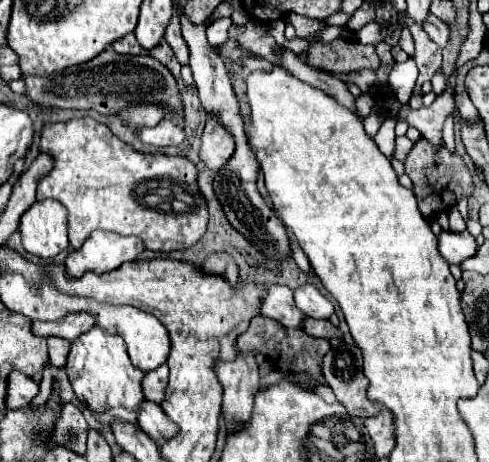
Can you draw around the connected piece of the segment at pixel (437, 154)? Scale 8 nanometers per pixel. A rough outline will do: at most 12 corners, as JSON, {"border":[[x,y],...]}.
{"border":[[415,142],[405,172],[427,220],[471,198],[471,172],[445,146]]}

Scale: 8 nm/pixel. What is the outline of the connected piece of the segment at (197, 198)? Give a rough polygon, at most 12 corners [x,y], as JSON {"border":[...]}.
{"border":[[93,118],[47,122],[37,200],[153,252],[207,230],[197,166]]}

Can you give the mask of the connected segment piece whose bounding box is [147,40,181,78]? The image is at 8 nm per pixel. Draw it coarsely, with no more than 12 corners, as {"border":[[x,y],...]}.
{"border":[[161,40],[159,48],[147,52],[179,78],[181,64],[175,60],[171,46]]}

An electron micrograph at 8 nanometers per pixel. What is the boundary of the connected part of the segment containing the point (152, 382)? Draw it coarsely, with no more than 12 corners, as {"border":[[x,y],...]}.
{"border":[[167,364],[143,378],[143,392],[149,402],[161,404],[169,380]]}

